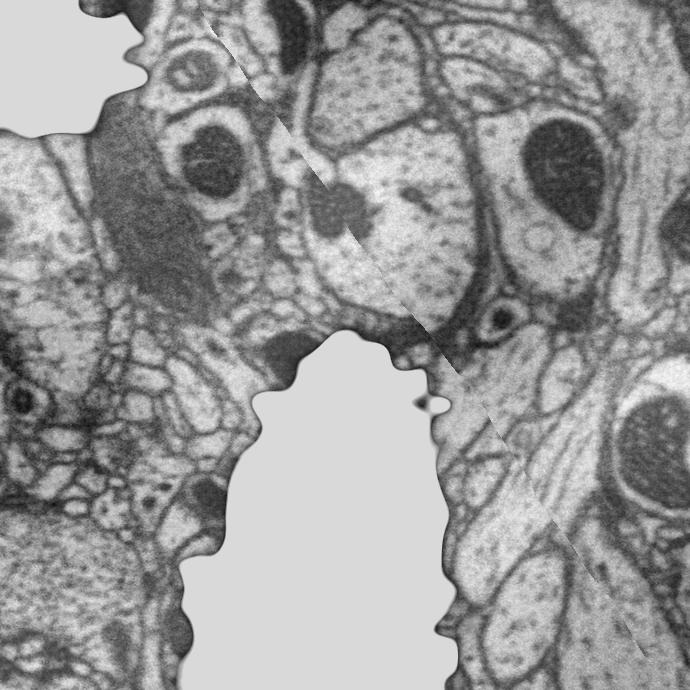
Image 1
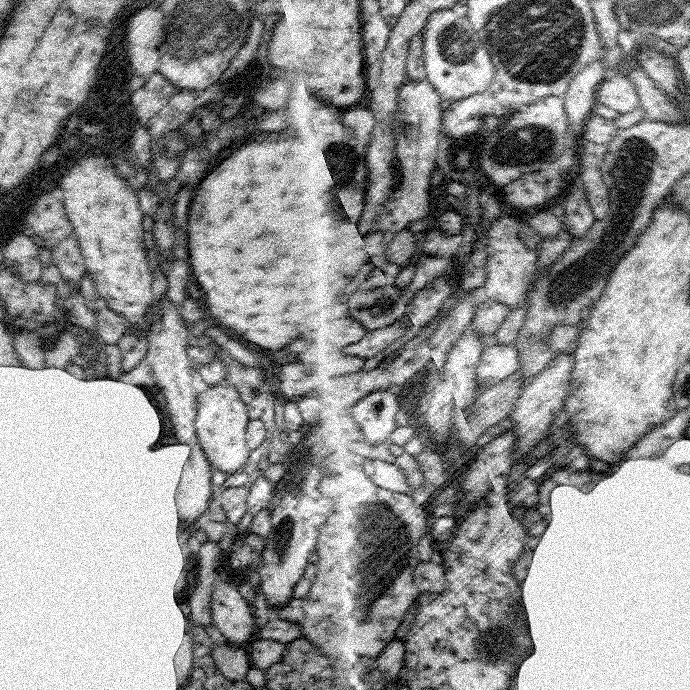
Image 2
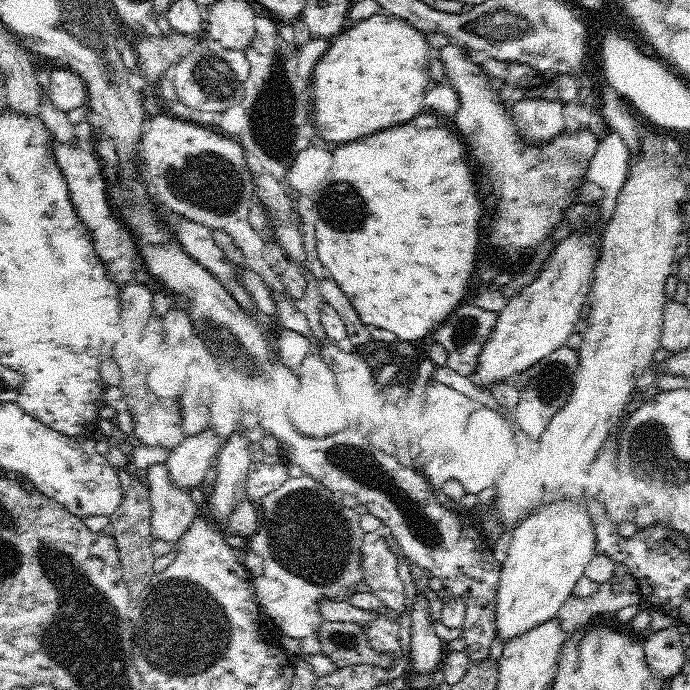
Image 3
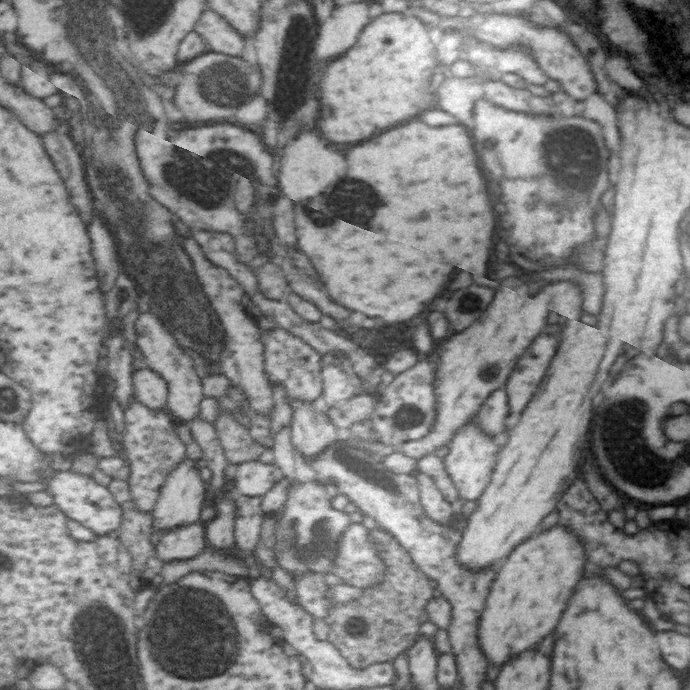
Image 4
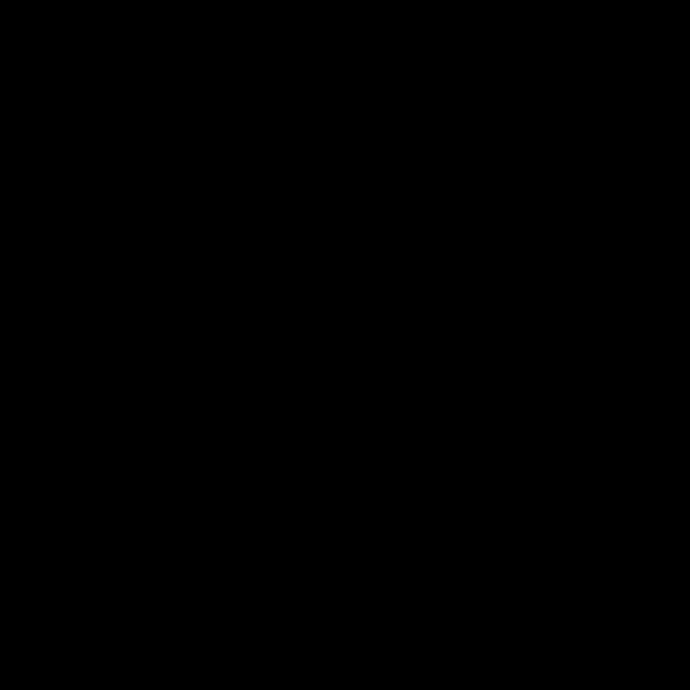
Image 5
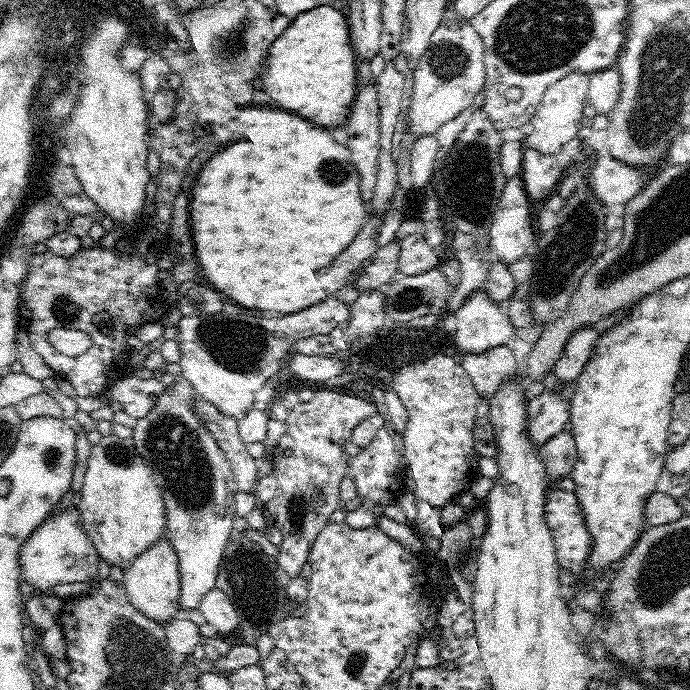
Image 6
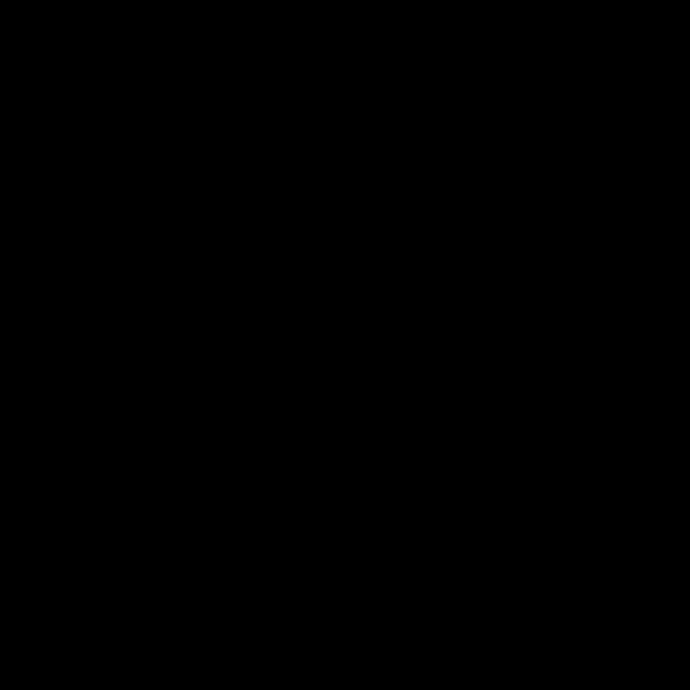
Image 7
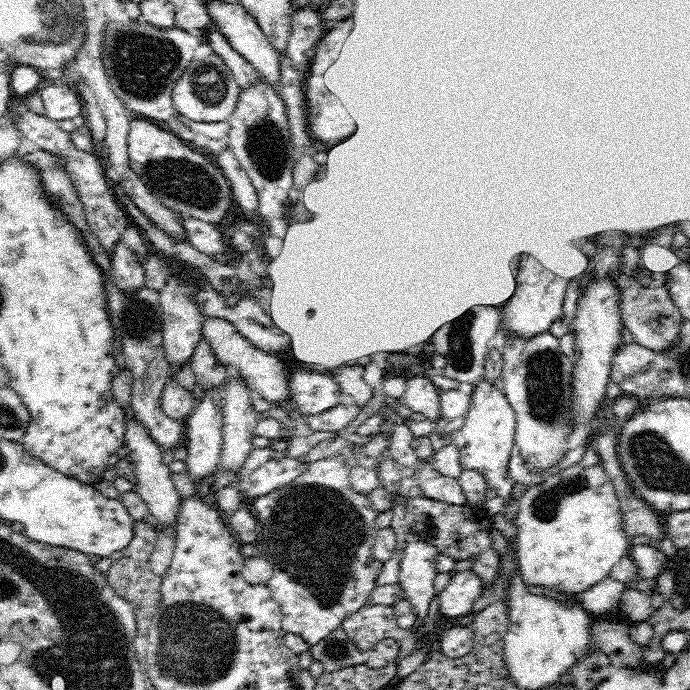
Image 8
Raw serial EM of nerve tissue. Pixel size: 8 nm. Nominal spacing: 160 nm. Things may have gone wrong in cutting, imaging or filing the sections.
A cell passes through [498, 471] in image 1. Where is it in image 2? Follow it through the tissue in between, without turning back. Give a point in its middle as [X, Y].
[223, 420]

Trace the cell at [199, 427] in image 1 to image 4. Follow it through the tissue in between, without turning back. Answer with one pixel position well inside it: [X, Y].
[161, 353]

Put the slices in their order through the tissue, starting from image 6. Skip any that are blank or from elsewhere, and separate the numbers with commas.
6, 2, 8, 3, 4, 1

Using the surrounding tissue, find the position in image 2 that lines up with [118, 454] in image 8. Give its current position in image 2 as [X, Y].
[562, 420]

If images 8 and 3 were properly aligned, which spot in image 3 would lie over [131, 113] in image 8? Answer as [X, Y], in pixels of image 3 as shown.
[140, 108]

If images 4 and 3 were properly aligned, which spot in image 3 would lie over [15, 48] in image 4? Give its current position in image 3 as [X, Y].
[13, 31]

